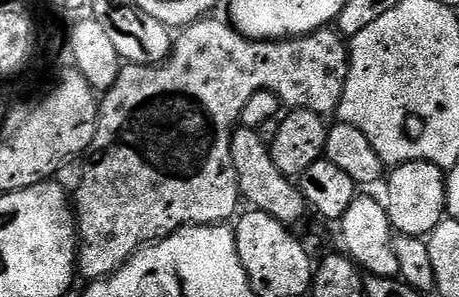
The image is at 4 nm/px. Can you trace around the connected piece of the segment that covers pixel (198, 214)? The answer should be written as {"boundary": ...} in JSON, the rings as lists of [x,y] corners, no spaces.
{"boundary":[[[203,17],[198,22],[190,24],[189,27],[181,28],[174,39],[174,47],[170,50],[170,58],[165,59],[163,63],[148,67],[141,67],[139,63],[123,66],[110,90],[101,96],[96,133],[92,137],[90,150],[86,152],[84,162],[81,164],[82,180],[76,192],[76,226],[78,228],[78,261],[76,271],[81,278],[83,275],[86,281],[109,279],[140,248],[156,243],[159,239],[167,239],[173,231],[178,231],[182,227],[222,225],[235,218],[236,212],[239,210],[240,192],[238,189],[238,178],[232,165],[230,136],[233,135],[234,128],[239,126],[242,110],[244,105],[248,103],[248,97],[252,97],[253,94],[260,93],[261,91],[271,91],[279,101],[290,109],[314,111],[317,115],[323,117],[329,116],[329,111],[330,114],[337,112],[338,102],[346,84],[346,73],[348,70],[348,43],[343,36],[338,34],[337,30],[323,29],[314,31],[310,35],[299,35],[297,37],[272,39],[269,41],[255,41],[245,39],[241,33],[234,30],[229,22],[223,21],[221,23],[220,20],[214,18]]]}

